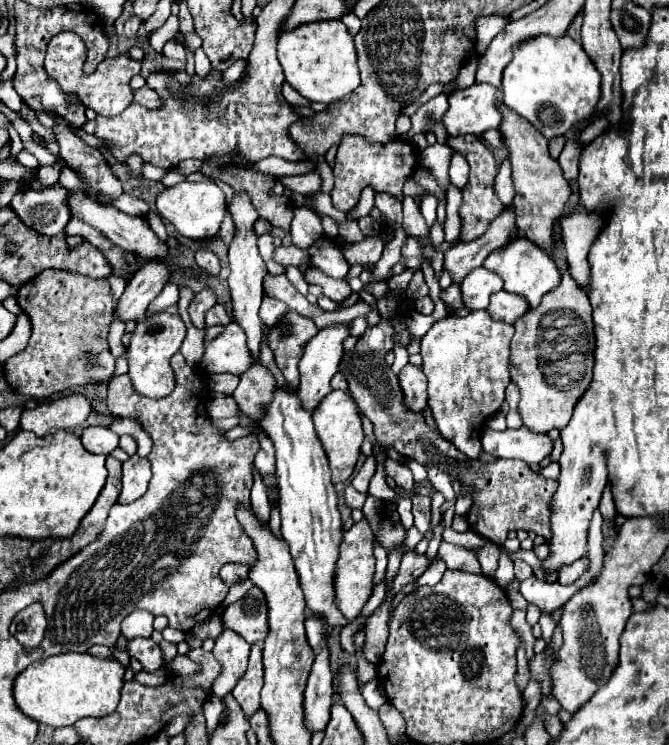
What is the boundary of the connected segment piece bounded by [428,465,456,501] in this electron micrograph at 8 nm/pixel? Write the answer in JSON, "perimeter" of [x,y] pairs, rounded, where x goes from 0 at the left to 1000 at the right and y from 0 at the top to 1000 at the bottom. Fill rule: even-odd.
{"perimeter":[[[643,624],[643,630],[640,630],[640,643],[643,643],[643,646],[649,648],[649,654],[664,664],[667,672],[679,672],[679,670],[682,670],[682,662],[679,662],[679,656],[676,656],[676,648],[673,648],[673,643],[670,643],[670,635],[664,635],[664,632],[652,630],[649,624]]]}

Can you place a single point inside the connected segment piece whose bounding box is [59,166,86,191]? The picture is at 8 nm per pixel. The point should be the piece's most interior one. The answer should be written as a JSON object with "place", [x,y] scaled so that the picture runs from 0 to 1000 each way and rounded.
{"place":[102,239]}

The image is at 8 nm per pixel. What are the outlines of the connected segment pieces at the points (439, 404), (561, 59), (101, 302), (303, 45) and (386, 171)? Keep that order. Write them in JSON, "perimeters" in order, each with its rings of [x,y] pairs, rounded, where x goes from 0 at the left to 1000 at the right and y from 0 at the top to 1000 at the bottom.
{"perimeters":[[[[706,417],[697,426],[667,426],[652,431],[643,444],[631,455],[628,477],[631,495],[640,506],[640,546],[646,549],[646,560],[664,589],[679,595],[694,611],[712,616],[720,608],[717,581],[723,568],[744,554],[753,541],[753,522],[762,514],[762,458],[768,450],[768,439],[750,431],[735,431],[729,417]]],[[[810,47],[780,55],[765,68],[768,77],[750,103],[750,136],[762,149],[789,160],[816,187],[843,181],[858,165],[888,152],[897,133],[897,98],[864,55],[849,47]]],[[[69,361],[48,377],[30,383],[24,404],[48,431],[48,452],[33,474],[15,479],[6,487],[6,506],[18,525],[63,538],[96,522],[108,522],[132,514],[161,514],[167,509],[170,477],[164,474],[161,466],[161,444],[170,426],[173,401],[158,374],[132,374],[120,366]]],[[[466,28],[436,39],[436,44],[425,44],[416,55],[416,82],[428,109],[463,136],[499,138],[538,114],[529,50],[511,28]]],[[[514,184],[508,192],[508,203],[502,208],[502,221],[496,230],[499,234],[499,251],[493,259],[496,274],[502,281],[520,286],[538,267],[538,256],[547,248],[556,248],[559,256],[583,259],[595,267],[601,267],[601,248],[607,238],[616,235],[619,224],[625,219],[625,203],[616,192],[589,187],[580,195],[553,195],[541,184]]]]}

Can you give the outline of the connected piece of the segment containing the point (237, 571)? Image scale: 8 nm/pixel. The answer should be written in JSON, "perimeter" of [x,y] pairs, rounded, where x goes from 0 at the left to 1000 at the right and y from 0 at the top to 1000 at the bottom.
{"perimeter":[[[338,756],[332,764],[329,764],[329,774],[338,785],[347,785],[353,783],[356,777],[368,777],[371,772],[371,761],[365,756]]]}

